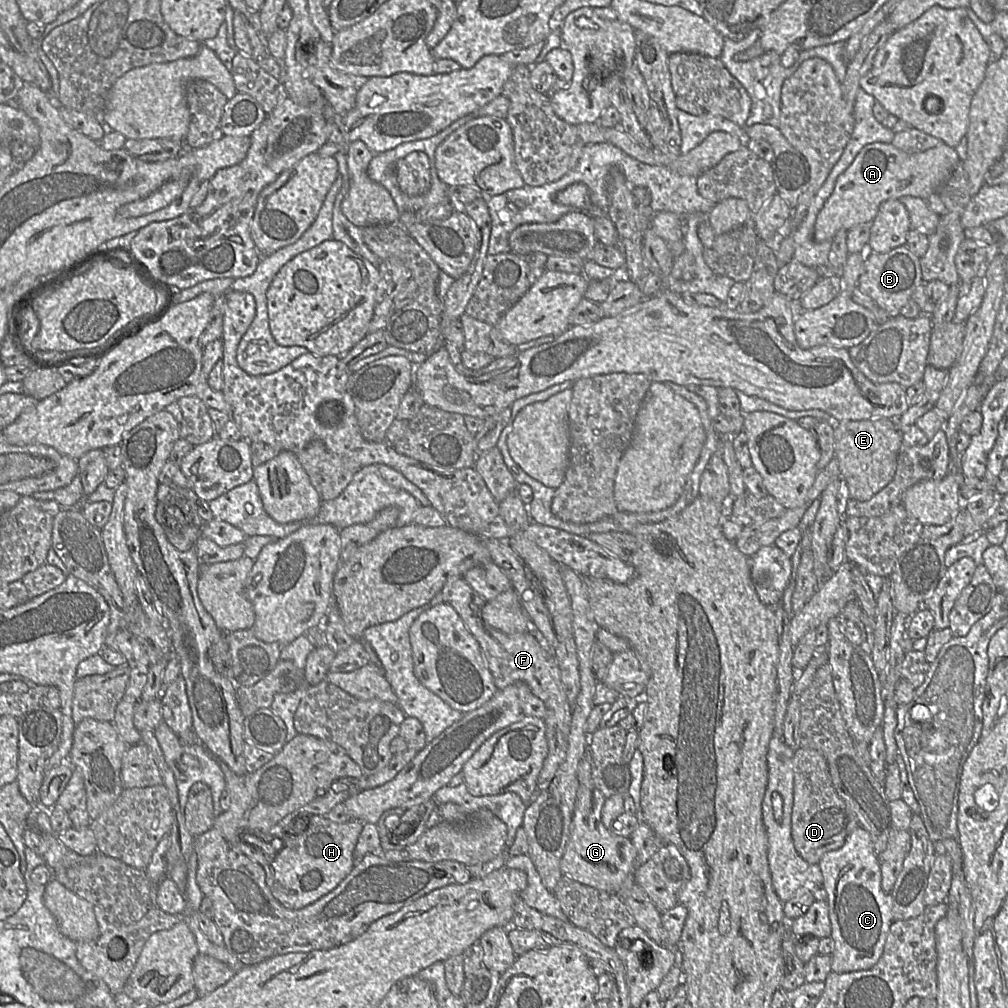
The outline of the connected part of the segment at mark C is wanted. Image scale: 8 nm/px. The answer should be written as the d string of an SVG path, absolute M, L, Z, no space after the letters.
M861 826L854 829L843 846L825 853L818 863L827 893L830 937L834 941L831 971L846 973L868 970L880 959L894 919L891 894L883 891L881 870L870 834Z

